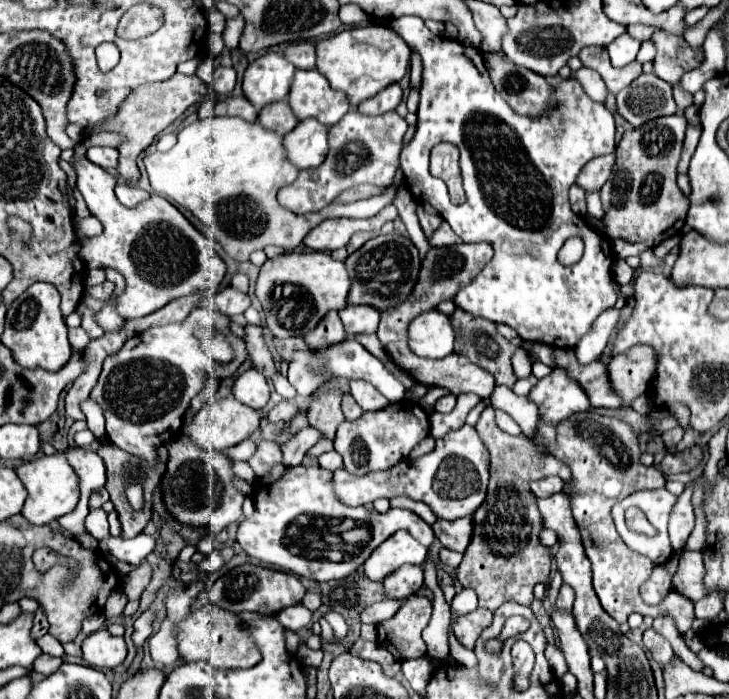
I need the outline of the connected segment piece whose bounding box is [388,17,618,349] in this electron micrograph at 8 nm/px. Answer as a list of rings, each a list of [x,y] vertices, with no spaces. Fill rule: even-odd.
[[[400,17],[400,19],[394,19],[388,23],[412,49],[418,49],[420,55],[422,55],[422,63],[424,63],[424,73],[422,73],[422,87],[420,87],[420,107],[418,107],[418,125],[416,125],[416,133],[412,137],[412,141],[402,149],[402,155],[400,155],[400,163],[402,163],[402,171],[404,171],[404,177],[406,177],[406,183],[408,183],[408,189],[412,191],[414,197],[422,199],[422,201],[428,201],[442,217],[444,221],[450,223],[450,227],[454,229],[454,232],[462,237],[464,243],[476,243],[476,241],[488,241],[492,243],[494,247],[494,257],[492,261],[476,275],[476,279],[464,287],[464,291],[458,291],[458,295],[454,297],[454,303],[458,307],[462,307],[464,311],[472,313],[472,315],[478,315],[478,317],[484,317],[484,319],[490,319],[494,323],[506,323],[510,327],[514,327],[518,331],[518,335],[524,339],[524,341],[530,341],[530,343],[544,343],[544,345],[550,345],[550,347],[570,347],[574,349],[576,343],[580,341],[580,337],[590,329],[592,321],[606,309],[610,309],[618,295],[616,295],[616,289],[614,289],[614,279],[610,277],[612,273],[612,263],[614,263],[614,253],[612,253],[612,245],[606,237],[598,235],[590,223],[586,223],[582,217],[578,217],[572,209],[570,209],[570,203],[568,203],[568,189],[574,185],[580,169],[594,157],[598,155],[610,155],[614,153],[616,149],[616,141],[614,141],[614,117],[612,113],[602,105],[602,103],[596,103],[592,101],[584,89],[580,87],[580,83],[576,79],[566,79],[560,87],[556,87],[556,93],[550,101],[550,107],[546,109],[546,113],[540,117],[540,119],[530,119],[530,117],[522,117],[518,113],[512,111],[512,107],[500,97],[500,93],[496,93],[492,81],[490,81],[490,75],[486,71],[486,65],[484,65],[484,59],[482,59],[482,53],[478,49],[472,49],[472,47],[466,47],[458,41],[452,41],[452,39],[446,39],[446,37],[440,37],[440,35],[432,35],[424,21],[418,19],[418,17]],[[442,141],[452,141],[454,145],[458,145],[460,149],[460,161],[462,161],[462,185],[464,185],[464,191],[466,191],[466,203],[462,205],[452,205],[450,197],[448,197],[448,187],[442,179],[436,179],[430,175],[428,171],[428,155],[430,155],[430,149]],[[578,235],[582,241],[584,241],[584,255],[578,263],[574,265],[562,265],[558,261],[558,251],[560,247],[564,245],[564,241],[568,237],[574,237]]]

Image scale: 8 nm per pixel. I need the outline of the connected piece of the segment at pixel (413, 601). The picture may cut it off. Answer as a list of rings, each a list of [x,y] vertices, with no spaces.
[[[410,595],[394,617],[378,623],[378,643],[388,649],[396,661],[418,659],[426,655],[422,631],[432,615],[432,601],[422,595]]]

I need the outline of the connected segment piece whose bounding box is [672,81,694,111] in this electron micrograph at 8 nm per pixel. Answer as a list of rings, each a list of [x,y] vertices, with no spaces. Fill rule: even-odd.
[[[678,81],[678,83],[674,83],[674,85],[672,85],[672,89],[674,89],[674,99],[676,99],[676,105],[678,105],[678,109],[680,109],[680,111],[684,111],[686,107],[690,107],[690,105],[694,103],[692,93],[686,93],[686,91],[680,87],[680,81]]]

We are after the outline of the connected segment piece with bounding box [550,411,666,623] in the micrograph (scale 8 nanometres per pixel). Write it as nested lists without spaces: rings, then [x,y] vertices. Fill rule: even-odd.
[[[576,413],[574,417],[558,425],[556,443],[550,453],[564,461],[572,471],[572,485],[564,487],[572,493],[572,513],[582,535],[586,555],[592,563],[594,591],[604,607],[604,611],[618,623],[626,623],[628,615],[638,611],[642,615],[658,617],[662,607],[650,607],[642,601],[638,589],[648,579],[652,565],[640,553],[634,553],[614,531],[610,509],[614,503],[622,501],[640,489],[662,489],[666,479],[654,467],[644,467],[640,463],[638,437],[632,427],[614,417],[602,417],[596,413]]]

